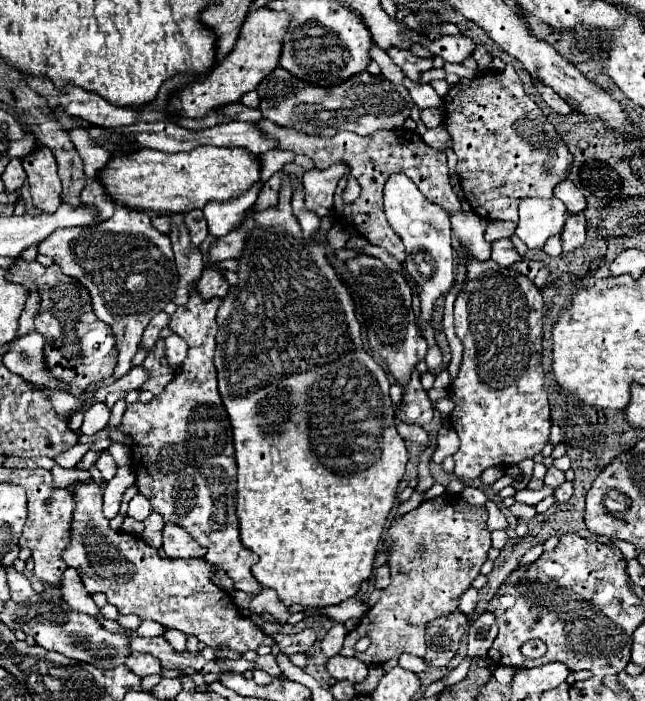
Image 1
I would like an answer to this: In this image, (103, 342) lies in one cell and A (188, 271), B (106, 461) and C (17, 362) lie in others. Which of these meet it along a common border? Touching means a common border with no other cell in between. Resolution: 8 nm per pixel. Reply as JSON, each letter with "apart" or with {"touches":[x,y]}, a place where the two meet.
{"A":"apart","B":"apart","C":{"touches":[43,349]}}

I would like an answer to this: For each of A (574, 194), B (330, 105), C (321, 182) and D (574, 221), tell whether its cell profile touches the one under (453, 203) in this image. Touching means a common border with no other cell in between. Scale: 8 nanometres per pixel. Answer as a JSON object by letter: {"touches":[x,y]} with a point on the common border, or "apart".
{"A":"apart","B":{"touches":[337,132]},"C":{"touches":[333,164]},"D":"apart"}

